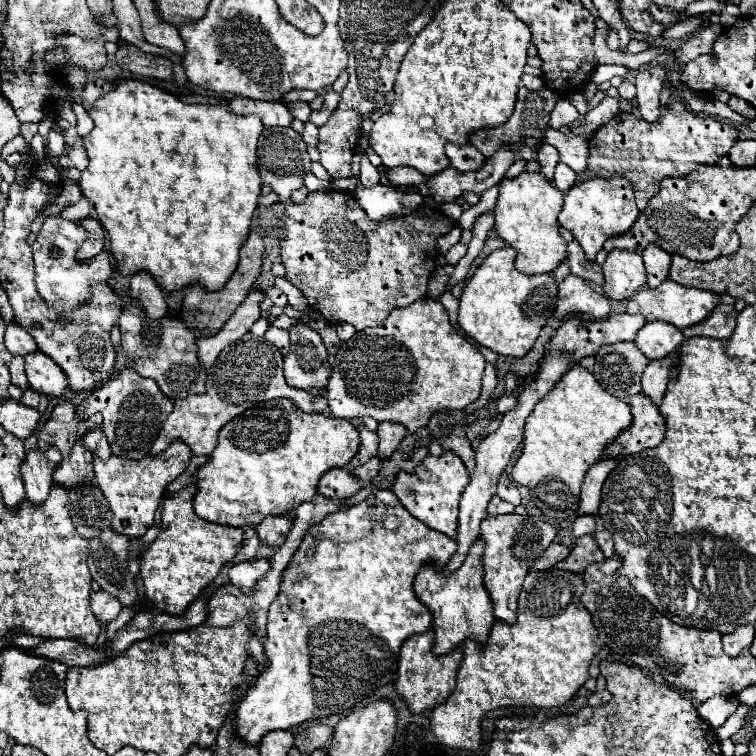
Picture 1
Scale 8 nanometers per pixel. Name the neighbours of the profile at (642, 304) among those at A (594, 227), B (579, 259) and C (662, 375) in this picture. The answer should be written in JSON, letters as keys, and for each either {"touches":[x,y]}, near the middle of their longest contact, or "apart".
{"A":"apart","B":"apart","C":"apart"}

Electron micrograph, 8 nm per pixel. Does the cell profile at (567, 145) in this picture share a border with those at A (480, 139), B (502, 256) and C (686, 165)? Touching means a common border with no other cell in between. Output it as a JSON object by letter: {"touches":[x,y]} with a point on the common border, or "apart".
{"A":{"touches":[543,133]},"B":"apart","C":{"touches":[588,152]}}

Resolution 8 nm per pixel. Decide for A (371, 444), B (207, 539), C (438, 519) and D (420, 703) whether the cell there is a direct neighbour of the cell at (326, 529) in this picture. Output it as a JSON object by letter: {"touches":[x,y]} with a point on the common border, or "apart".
{"A":"apart","B":"apart","C":{"touches":[418,518]},"D":{"touches":[410,636]}}

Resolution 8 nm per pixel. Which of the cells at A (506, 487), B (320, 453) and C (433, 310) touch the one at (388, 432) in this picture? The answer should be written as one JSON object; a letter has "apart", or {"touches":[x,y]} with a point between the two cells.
{"A":"apart","B":"apart","C":{"touches":[396,422]}}

